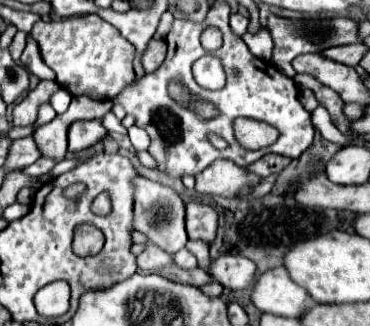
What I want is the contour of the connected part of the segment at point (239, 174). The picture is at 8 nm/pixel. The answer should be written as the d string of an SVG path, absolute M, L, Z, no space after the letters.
M227 159L213 161L207 169L195 175L195 191L203 195L237 197L245 185L257 185L261 179L247 173L243 167Z

